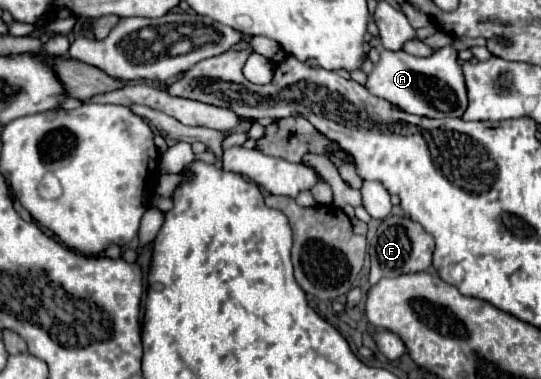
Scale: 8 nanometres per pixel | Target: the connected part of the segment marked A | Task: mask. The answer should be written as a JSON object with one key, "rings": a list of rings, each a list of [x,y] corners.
{"rings":[[[448,45],[438,49],[432,57],[414,57],[404,51],[380,51],[380,61],[374,65],[374,71],[368,75],[366,89],[382,97],[406,113],[422,115],[430,119],[442,117],[462,117],[468,109],[468,91],[462,67],[458,65],[458,51]]]}

